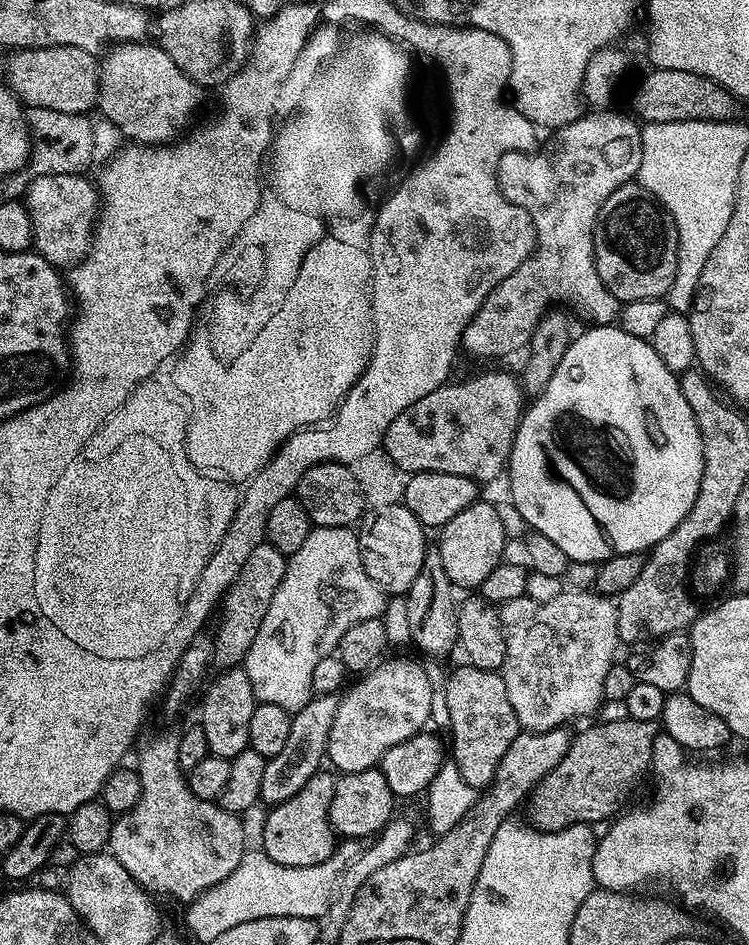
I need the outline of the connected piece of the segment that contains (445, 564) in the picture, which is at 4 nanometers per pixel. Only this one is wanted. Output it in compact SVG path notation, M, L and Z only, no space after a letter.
M484 498L466 506L462 514L454 514L454 518L450 518L450 522L446 522L444 527L439 529L438 536L440 536L438 547L442 558L442 570L457 589L479 589L480 584L486 582L490 570L494 570L505 559L506 539L496 504L492 502L487 504Z

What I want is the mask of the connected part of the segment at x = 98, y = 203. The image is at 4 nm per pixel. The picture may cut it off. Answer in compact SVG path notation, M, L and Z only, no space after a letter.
M50 174L32 181L26 193L35 251L60 270L79 264L92 247L92 233L102 211L102 197L97 185L87 178L84 174Z

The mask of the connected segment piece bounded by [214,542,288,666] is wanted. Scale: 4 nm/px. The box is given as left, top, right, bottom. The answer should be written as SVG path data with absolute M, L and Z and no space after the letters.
M270 543L259 544L250 550L250 558L246 558L236 580L228 585L224 593L222 611L219 613L220 625L214 631L214 660L217 665L236 666L243 661L254 642L254 634L258 634L258 626L262 626L262 618L266 618L266 610L270 610L274 590L278 590L278 582L282 582L282 574L286 574L287 565L286 557Z

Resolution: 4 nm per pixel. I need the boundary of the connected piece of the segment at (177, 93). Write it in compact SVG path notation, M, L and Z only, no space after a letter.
M159 43L117 44L107 56L108 61L103 61L102 64L98 112L101 112L122 135L129 136L129 141L137 144L163 146L181 139L189 131L187 128L192 120L192 112L198 111L200 103L204 100L205 89L193 82L185 72L178 70L174 58L170 58L170 54L161 50Z

